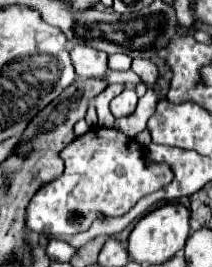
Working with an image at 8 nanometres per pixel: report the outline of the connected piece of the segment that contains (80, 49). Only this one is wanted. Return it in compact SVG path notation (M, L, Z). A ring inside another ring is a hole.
M75 45L71 49L71 61L79 77L101 77L107 71L107 53L89 45Z

